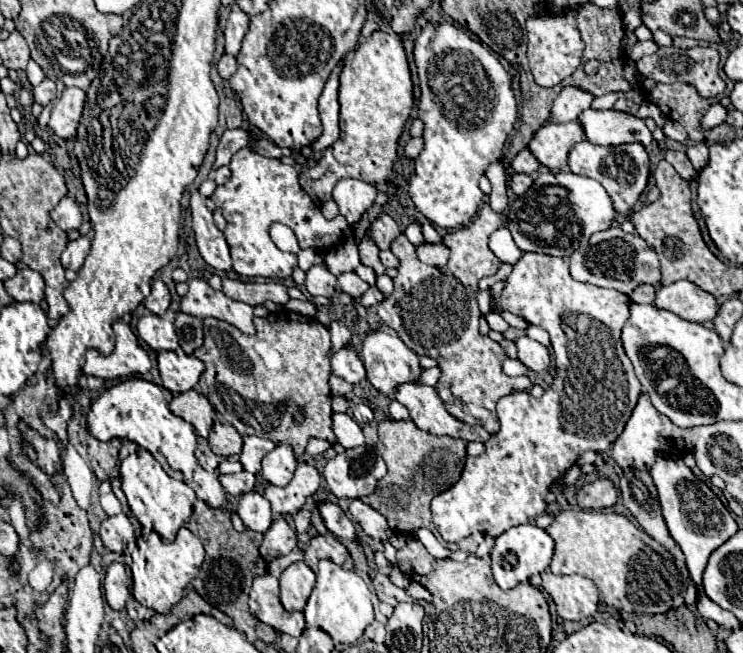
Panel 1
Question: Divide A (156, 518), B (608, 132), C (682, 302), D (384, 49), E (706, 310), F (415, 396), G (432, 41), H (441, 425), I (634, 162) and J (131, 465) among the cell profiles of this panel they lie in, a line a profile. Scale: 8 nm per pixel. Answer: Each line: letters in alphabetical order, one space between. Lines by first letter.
A J
B
C E
D
F H
G
I

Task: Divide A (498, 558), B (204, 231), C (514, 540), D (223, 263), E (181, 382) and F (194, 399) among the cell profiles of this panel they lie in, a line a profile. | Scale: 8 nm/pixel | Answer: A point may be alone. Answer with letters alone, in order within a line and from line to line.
A C
B D
E
F

